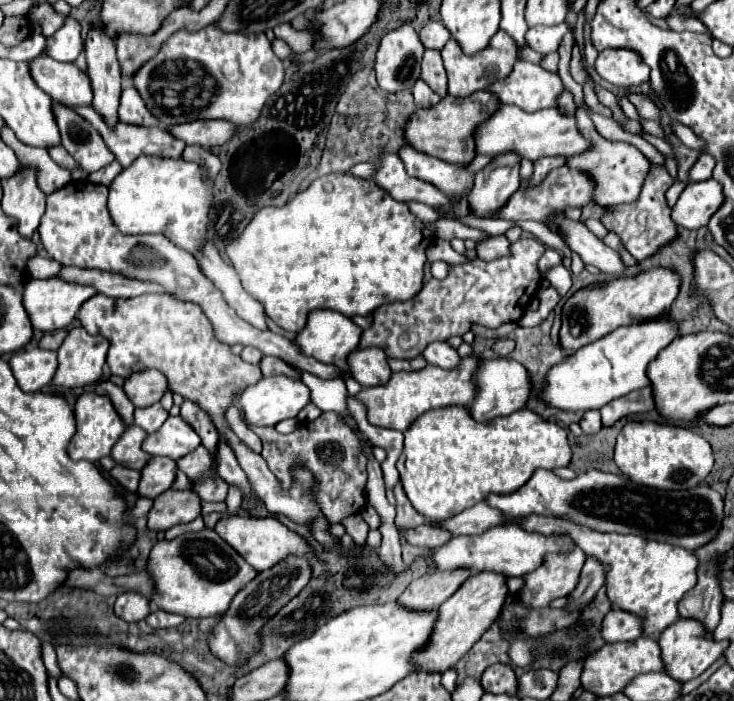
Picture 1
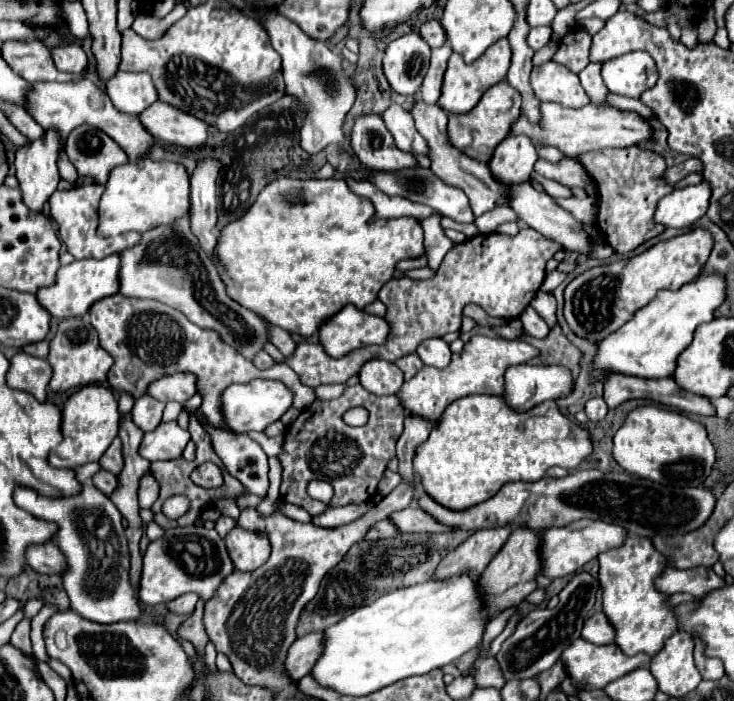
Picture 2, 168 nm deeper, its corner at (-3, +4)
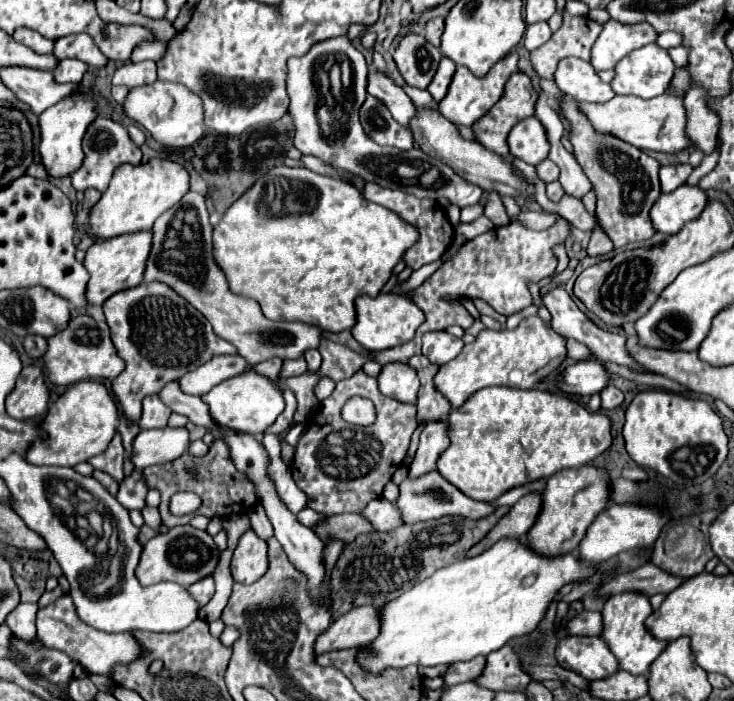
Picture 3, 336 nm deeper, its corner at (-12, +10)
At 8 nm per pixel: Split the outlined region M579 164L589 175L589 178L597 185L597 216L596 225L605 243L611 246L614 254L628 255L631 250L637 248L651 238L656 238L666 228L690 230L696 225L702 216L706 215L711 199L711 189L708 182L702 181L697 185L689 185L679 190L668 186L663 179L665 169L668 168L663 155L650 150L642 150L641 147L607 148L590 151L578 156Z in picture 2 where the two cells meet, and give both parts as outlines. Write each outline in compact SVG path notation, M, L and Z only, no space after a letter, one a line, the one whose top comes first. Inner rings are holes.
M630 146L586 152L579 154L578 159L589 178L597 185L596 225L614 254L628 255L640 244L664 232L666 228L655 223L653 218L659 200L672 189L663 179L665 169L668 168L663 155Z
M702 181L697 185L689 185L663 196L655 209L655 223L665 228L690 230L702 216L706 215L711 199L711 189L708 182Z

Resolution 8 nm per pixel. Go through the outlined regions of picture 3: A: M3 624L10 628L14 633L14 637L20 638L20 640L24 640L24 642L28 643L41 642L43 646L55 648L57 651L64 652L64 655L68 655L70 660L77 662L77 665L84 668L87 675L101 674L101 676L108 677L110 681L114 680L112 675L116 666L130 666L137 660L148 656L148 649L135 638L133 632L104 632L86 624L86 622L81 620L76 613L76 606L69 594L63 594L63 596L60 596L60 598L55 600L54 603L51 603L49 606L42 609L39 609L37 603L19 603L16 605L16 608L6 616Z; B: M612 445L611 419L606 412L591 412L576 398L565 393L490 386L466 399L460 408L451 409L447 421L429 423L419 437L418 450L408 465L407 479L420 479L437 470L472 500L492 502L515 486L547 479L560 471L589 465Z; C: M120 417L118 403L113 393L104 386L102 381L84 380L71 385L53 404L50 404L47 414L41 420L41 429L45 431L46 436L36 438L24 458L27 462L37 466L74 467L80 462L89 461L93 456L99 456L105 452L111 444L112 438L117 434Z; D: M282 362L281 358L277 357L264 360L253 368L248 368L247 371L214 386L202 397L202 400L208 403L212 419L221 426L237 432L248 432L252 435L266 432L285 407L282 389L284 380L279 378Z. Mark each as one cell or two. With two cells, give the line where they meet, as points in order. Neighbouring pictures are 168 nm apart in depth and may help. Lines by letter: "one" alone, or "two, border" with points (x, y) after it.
A: two, border (39, 609), (36, 612), (34, 624), (37, 638), (40, 641)
B: two, border (447, 421), (446, 435), (448, 445), (437, 457), (437, 469)
C: one
D: two, border (251, 368), (269, 376), (281, 388)

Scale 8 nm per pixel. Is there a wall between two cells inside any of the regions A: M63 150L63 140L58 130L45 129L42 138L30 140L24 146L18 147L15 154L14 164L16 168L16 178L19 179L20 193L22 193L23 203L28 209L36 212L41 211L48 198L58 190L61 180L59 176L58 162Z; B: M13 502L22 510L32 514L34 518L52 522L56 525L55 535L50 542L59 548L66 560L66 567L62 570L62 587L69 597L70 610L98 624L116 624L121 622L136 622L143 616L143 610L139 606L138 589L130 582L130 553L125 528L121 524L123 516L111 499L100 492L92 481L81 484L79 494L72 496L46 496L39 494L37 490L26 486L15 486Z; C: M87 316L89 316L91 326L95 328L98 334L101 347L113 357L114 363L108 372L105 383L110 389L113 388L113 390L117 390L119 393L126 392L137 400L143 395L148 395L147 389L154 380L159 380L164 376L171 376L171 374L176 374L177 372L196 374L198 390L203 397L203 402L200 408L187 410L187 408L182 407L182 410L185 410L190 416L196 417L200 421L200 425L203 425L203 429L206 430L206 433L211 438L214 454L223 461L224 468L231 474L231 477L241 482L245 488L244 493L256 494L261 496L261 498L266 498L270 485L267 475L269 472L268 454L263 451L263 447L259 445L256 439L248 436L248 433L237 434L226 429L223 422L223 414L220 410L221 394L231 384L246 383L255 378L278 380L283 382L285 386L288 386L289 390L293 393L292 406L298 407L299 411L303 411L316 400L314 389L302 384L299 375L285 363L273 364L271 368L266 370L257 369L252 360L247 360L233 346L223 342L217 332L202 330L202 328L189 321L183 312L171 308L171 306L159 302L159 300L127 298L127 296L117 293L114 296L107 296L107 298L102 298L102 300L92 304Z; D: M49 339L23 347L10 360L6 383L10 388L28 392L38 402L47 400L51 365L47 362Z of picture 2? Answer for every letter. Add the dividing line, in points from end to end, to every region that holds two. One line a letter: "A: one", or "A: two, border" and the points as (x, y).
A: one
B: one
C: two, border (201, 408), (201, 412), (212, 425), (224, 427)
D: two, border (20, 350), (33, 354), (46, 359)

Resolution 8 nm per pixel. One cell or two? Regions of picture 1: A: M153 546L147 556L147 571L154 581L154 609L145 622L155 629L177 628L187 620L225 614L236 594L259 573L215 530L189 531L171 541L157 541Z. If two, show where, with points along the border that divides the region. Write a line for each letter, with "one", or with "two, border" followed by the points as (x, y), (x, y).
A: two, border (154, 608), (180, 613), (187, 619)

